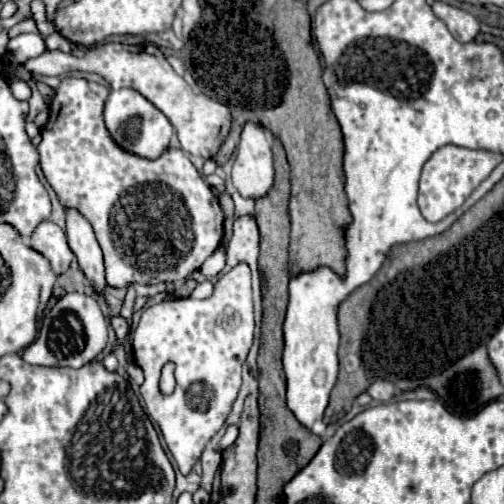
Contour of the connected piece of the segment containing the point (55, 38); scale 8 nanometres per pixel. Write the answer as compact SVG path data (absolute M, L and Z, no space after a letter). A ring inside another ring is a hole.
M55 31L46 38L47 49L59 49L63 52L70 52L72 50L72 43L65 39L59 32Z

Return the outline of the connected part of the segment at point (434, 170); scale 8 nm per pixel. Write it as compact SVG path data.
M452 144L438 148L432 154L432 158L424 164L420 176L418 206L424 218L430 222L440 222L444 216L454 212L470 196L470 192L496 168L500 160L502 160L500 154L486 152L486 150L470 150Z

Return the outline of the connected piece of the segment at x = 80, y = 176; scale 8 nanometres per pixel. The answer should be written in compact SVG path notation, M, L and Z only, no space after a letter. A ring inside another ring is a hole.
M64 78L60 82L60 86L56 88L56 96L50 104L50 118L48 122L42 126L42 142L38 144L38 154L40 154L40 168L48 180L48 184L52 186L52 190L56 192L60 204L64 208L76 208L94 228L96 232L96 240L104 252L104 264L106 264L106 282L108 286L128 286L128 284L158 284L158 282L176 282L176 280L186 280L188 276L192 276L200 264L204 264L206 258L212 256L212 252L216 252L216 248L220 248L222 240L224 240L224 212L216 200L216 196L212 194L210 184L202 178L202 174L194 168L194 164L190 162L188 154L182 152L180 148L166 148L156 160L144 160L142 156L136 156L132 152L124 152L124 148L120 148L108 128L104 128L104 100L108 98L110 88L96 84L96 82L88 82L82 78Z

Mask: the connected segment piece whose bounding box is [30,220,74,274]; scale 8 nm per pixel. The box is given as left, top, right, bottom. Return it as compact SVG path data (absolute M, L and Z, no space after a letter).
M44 220L38 224L34 234L30 236L30 246L50 260L52 270L56 274L66 272L72 258L74 258L72 250L68 248L68 240L64 236L64 230L50 220Z

